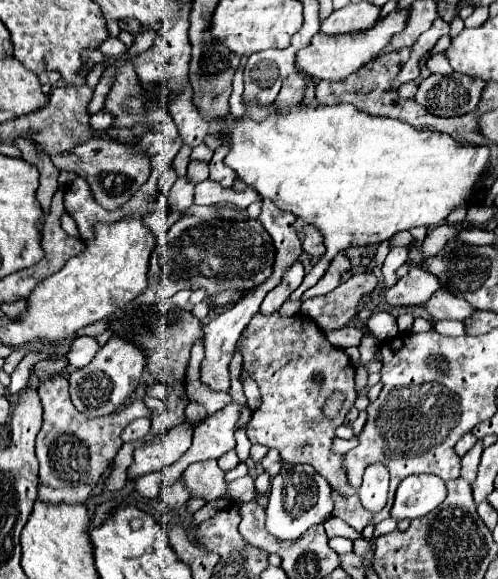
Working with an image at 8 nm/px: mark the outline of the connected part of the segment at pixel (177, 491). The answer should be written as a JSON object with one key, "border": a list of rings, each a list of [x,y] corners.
{"border":[[[178,481],[178,483],[172,483],[172,485],[162,485],[160,497],[166,501],[166,505],[168,505],[170,509],[182,507],[182,505],[190,499],[190,497],[186,495],[186,491],[184,491],[184,487],[182,487],[180,481]]]}

